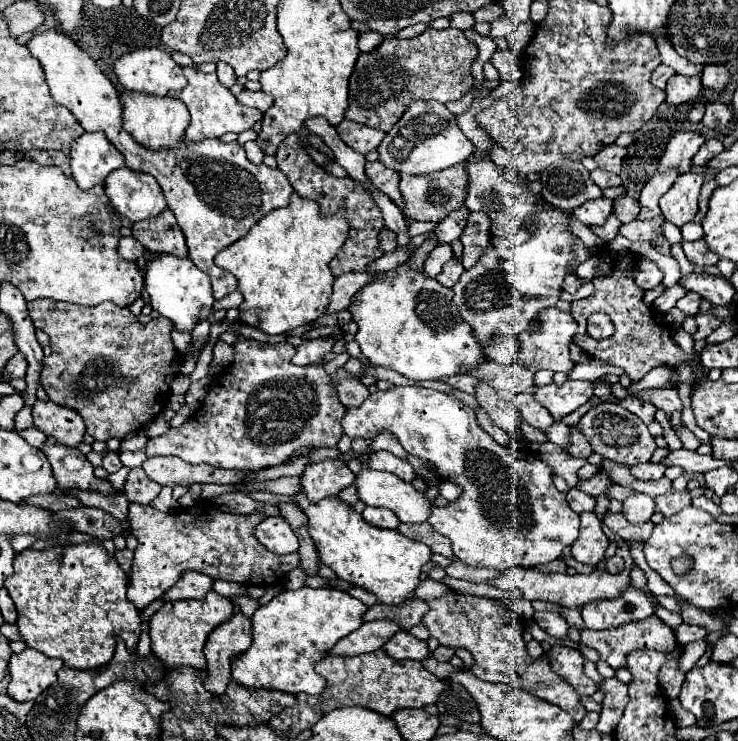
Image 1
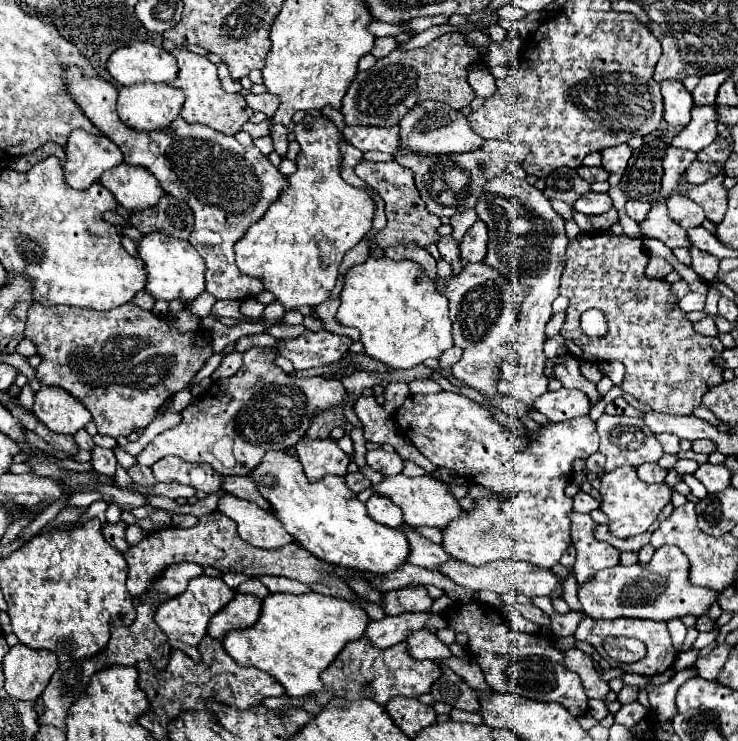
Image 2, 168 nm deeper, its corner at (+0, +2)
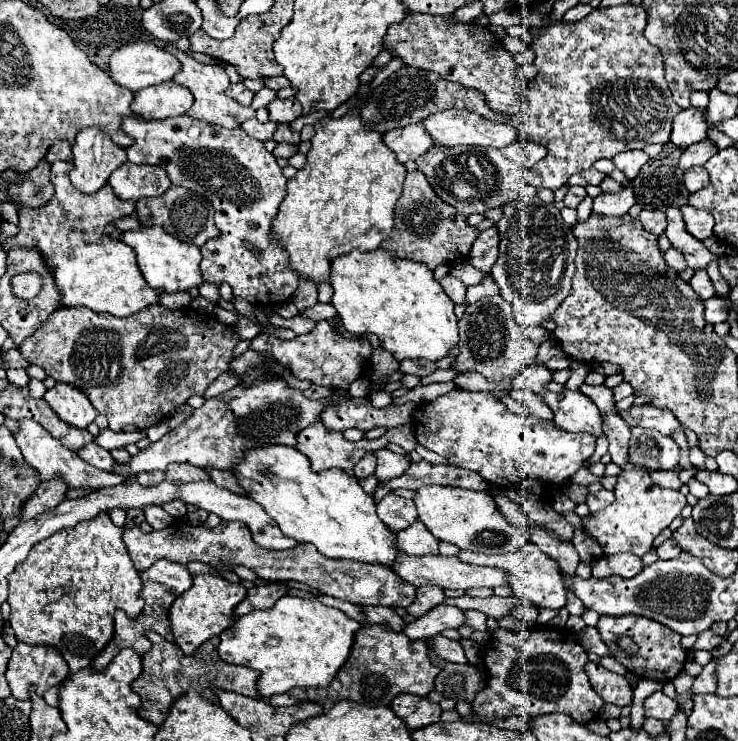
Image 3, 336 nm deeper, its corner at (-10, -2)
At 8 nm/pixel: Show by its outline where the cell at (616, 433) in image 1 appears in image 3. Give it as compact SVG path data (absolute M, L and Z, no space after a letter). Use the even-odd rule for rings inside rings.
M633 427L631 429L631 441L629 441L629 459L631 463L643 465L649 471L655 469L677 469L679 467L679 445L667 437L661 435L655 429L639 429Z

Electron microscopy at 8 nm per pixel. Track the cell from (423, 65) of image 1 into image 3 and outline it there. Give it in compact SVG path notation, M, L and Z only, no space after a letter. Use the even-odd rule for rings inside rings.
M401 67L397 73L393 73L383 85L379 85L373 91L373 97L369 99L367 107L361 109L361 113L363 113L365 123L371 123L377 131L387 133L395 127L419 123L419 121L427 119L427 115L433 115L433 113L439 113L445 109L469 109L493 122L507 123L510 121L506 115L493 113L487 107L487 103L479 91L465 89L459 83L439 79L439 75L435 75L431 71L415 69L415 67Z

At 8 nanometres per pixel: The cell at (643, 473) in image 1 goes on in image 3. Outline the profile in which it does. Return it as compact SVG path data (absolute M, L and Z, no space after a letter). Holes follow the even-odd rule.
M651 471L649 475L651 475L653 483L659 487L669 487L669 489L681 489L683 487L677 471Z

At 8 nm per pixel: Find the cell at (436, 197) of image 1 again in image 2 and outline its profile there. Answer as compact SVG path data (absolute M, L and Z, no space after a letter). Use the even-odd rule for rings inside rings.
M485 139L477 151L469 151L469 153L427 157L427 155L417 155L411 151L401 151L399 155L395 155L397 157L395 161L413 171L415 185L429 213L437 217L453 217L455 213L473 209L477 203L477 197L481 195L485 181L503 173L511 161L523 161L527 151L529 151L527 145L523 145L521 149L519 145L513 145L509 141Z

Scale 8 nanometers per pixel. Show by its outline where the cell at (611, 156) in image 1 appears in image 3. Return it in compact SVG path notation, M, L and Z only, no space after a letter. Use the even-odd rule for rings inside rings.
M623 151L619 155L613 157L613 163L617 169L621 169L625 173L627 179L635 179L639 169L649 161L647 153L643 151Z

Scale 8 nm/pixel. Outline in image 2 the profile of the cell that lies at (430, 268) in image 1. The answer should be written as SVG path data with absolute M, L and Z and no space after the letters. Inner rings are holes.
M465 211L465 213L453 215L453 217L451 217L451 223L449 223L449 225L453 227L451 237L453 237L455 241L461 241L463 235L465 235L465 231L467 231L475 221L477 221L477 213L475 213L475 211Z

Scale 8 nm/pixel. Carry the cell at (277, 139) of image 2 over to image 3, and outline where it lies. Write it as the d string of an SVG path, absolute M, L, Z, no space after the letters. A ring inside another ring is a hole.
M283 123L277 127L273 139L275 139L277 143L301 143L299 131L295 131L295 129L291 129L289 125L283 125Z

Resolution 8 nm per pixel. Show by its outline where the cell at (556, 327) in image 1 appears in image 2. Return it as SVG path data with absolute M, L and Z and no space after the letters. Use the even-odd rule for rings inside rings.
M563 357L561 363L555 365L555 377L563 383L563 387L575 387L575 389L581 389L583 393L587 393L591 403L597 403L601 399L601 395L597 393L597 387L581 375L579 361L573 357Z

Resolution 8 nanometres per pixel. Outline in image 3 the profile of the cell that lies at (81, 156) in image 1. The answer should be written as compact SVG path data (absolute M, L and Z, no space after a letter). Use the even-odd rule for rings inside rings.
M99 127L83 129L73 143L75 167L71 169L71 183L83 193L97 193L109 175L127 161L123 147L115 145L111 137Z

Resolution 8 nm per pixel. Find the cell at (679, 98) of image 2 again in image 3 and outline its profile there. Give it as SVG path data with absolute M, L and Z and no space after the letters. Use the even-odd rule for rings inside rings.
M689 107L683 109L673 119L673 131L671 131L671 143L685 149L693 143L699 143L707 137L707 125L703 123L703 109Z

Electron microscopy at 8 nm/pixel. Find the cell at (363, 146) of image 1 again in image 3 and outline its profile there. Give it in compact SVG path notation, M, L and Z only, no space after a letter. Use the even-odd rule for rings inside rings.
M423 123L393 129L383 135L383 141L391 151L395 151L401 163L417 161L425 151L429 151L435 145L431 135L427 135L427 129L423 127Z

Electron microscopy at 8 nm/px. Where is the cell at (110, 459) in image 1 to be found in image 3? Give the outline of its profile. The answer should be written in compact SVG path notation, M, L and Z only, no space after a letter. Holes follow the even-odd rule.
M87 443L85 447L81 447L81 449L77 451L77 455L79 455L83 461L87 461L89 465L97 467L97 469L113 471L115 459L111 457L109 451L105 451L103 447L99 447L99 445L95 445L95 443Z

